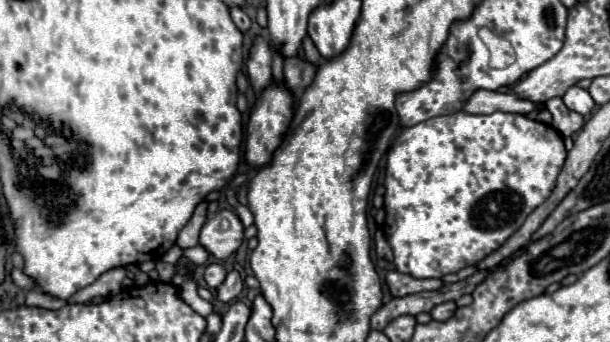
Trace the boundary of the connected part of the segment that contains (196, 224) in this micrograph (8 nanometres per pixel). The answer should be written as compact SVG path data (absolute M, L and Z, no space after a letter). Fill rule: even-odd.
M202 201L202 203L198 203L196 205L196 211L194 211L194 215L190 217L190 221L188 221L188 225L180 231L180 235L178 235L178 245L180 247L194 247L194 245L198 245L198 235L200 235L200 229L202 229L202 225L204 225L204 221L206 221L206 209L208 209L208 203L206 201Z

